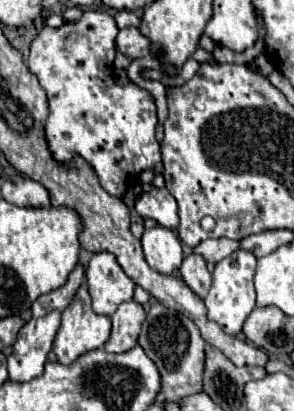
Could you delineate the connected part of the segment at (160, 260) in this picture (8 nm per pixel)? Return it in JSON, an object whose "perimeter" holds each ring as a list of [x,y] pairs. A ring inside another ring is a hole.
{"perimeter":[[[165,227],[145,229],[141,243],[143,243],[145,261],[149,263],[151,269],[165,275],[171,275],[179,269],[183,261],[183,251],[179,237],[171,229]]]}

